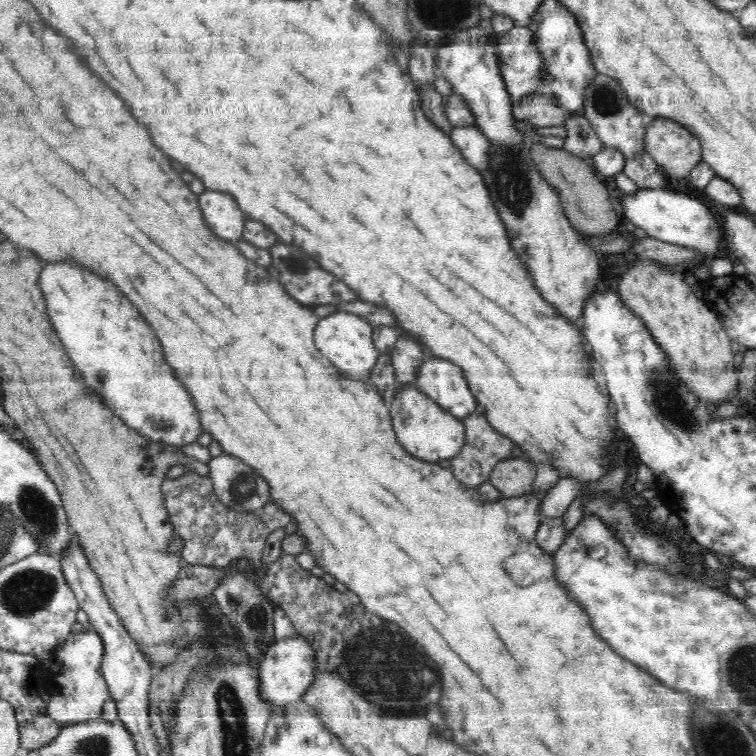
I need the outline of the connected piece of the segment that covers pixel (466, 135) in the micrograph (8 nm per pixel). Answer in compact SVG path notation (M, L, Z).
M477 125L454 127L450 135L452 142L460 149L468 163L476 167L478 172L485 168L489 140Z

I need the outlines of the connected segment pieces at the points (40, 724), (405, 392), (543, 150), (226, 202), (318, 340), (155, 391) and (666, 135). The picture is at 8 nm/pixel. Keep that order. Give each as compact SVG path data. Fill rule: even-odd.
M48 714L34 720L26 720L19 723L19 741L22 748L29 751L38 750L50 744L58 736L60 728L61 726Z
M416 380L401 385L390 404L390 413L394 420L394 431L400 444L416 458L438 463L459 454L464 447L465 429L460 419L446 412L438 402L428 398L417 386Z
M532 143L532 156L540 167L540 172L559 191L563 212L567 215L571 225L577 230L581 238L607 238L618 226L618 214L610 201L610 194L606 186L600 181L588 161L562 149L552 148L543 143Z
M206 190L198 196L208 228L224 240L240 240L244 232L244 216L232 196Z
M336 311L317 321L313 332L314 343L322 350L326 361L339 368L345 376L352 380L367 381L380 356L373 341L374 329L375 327L372 327L366 319L356 314Z
M76 262L47 263L44 270L40 271L37 282L41 294L44 295L47 315L66 347L68 357L80 370L86 384L98 396L104 396L103 402L116 412L116 416L120 416L129 428L149 440L180 448L196 443L203 434L200 420L196 420L196 408L192 408L192 400L188 400L188 392L180 388L176 376L172 376L172 368L164 364L164 352L160 352L160 342L156 340L156 334L152 332L152 328L148 328L146 320L140 318L136 306L118 290L118 286L92 274Z
M653 118L645 132L646 152L671 178L686 178L703 161L701 142L670 119Z

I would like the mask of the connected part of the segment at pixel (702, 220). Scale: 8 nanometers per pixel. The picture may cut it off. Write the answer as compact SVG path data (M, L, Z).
M642 189L633 194L625 194L621 200L624 216L637 227L643 228L648 237L665 243L679 244L698 250L702 254L718 254L720 244L726 237L723 226L710 212L709 206L698 198L684 193L667 189Z

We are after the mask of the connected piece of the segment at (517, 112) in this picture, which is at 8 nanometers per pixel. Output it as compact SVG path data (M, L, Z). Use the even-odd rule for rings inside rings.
M528 93L517 102L512 111L515 120L521 120L532 127L563 126L566 109L557 105L553 94Z

